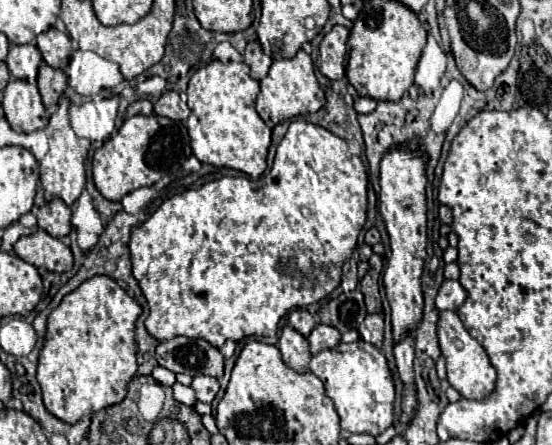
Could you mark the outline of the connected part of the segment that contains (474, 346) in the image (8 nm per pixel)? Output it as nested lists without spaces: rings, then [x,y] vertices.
[[[442,312],[438,318],[438,344],[442,350],[442,356],[446,358],[446,368],[448,368],[448,382],[452,388],[460,392],[460,396],[470,398],[470,400],[482,400],[486,394],[494,390],[496,384],[496,370],[488,360],[486,350],[480,346],[478,340],[474,340],[466,328],[462,326],[460,318],[456,312]]]

